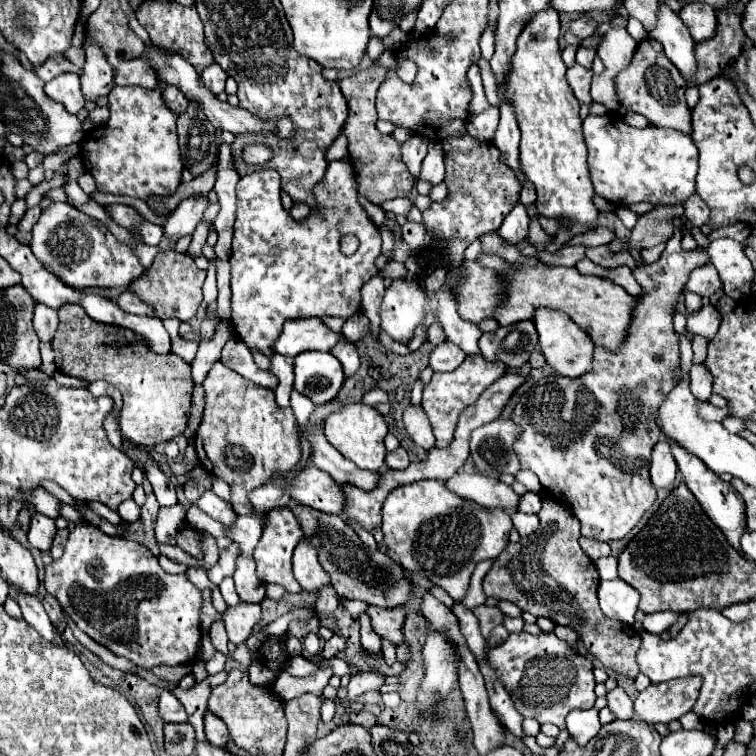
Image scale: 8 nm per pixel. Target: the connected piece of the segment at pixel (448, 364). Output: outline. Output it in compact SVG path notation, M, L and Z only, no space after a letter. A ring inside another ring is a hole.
M440 343L432 355L430 355L430 365L434 371L452 371L454 367L458 367L462 361L466 359L466 353L460 351L460 347L456 347L454 343Z

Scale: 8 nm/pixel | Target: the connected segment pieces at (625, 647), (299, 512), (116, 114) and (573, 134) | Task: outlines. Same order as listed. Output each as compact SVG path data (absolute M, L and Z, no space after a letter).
M544 499L542 505L556 505L556 507L542 507L542 511L538 513L540 515L540 529L530 537L522 537L518 543L510 543L496 557L494 567L484 577L484 595L494 597L494 599L512 601L522 611L530 611L536 617L540 617L540 615L548 617L558 625L572 625L578 631L578 635L582 637L588 651L606 669L612 669L618 675L634 679L638 675L636 649L640 649L640 635L636 635L636 629L626 625L626 623L612 621L606 615L602 617L602 611L598 607L598 597L596 597L596 587L598 587L600 577L598 577L598 571L592 569L590 557L578 545L580 521L572 515L572 511L568 507L564 507L562 503L558 503L554 499Z
M304 505L292 507L292 513L300 519L304 535L314 543L320 563L330 573L332 585L336 587L340 599L358 599L382 609L402 607L410 599L412 581L400 567L400 563L390 559L390 555L382 549L378 549L376 553L370 551L338 515L320 513Z
M114 87L108 95L110 119L106 125L94 127L84 135L82 161L86 173L96 181L98 191L112 195L128 195L146 201L152 195L172 195L180 185L182 163L176 137L176 115L164 105L162 89L144 89L144 87Z
M552 9L536 13L520 33L504 91L508 91L522 131L520 163L526 177L536 185L540 215L594 227L598 209L592 203L594 189L586 165L582 121L578 117L580 103L566 81L566 65L560 57L558 37L558 13Z

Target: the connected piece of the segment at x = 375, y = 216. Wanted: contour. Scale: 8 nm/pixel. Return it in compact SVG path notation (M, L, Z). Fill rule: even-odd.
M359 194L359 202L362 203L364 211L368 213L368 217L372 219L372 223L374 223L374 225L382 225L382 223L386 221L386 215L384 215L384 209L382 209L382 207L376 207L376 205L368 203L368 199L364 198L360 194Z

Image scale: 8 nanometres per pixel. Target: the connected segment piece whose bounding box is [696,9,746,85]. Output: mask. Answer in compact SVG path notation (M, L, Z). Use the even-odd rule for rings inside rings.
M718 11L716 35L704 43L696 43L696 83L702 85L718 75L724 75L730 59L740 55L744 41L742 11Z

